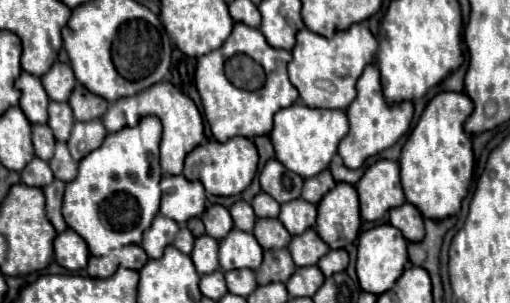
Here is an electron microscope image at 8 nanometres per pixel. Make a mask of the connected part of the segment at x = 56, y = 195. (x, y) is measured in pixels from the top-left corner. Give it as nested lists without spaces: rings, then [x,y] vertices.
[[[54,180],[52,184],[44,186],[44,194],[46,194],[46,214],[52,222],[52,226],[56,228],[56,232],[62,232],[66,230],[66,222],[62,218],[62,198],[64,198],[64,188],[66,188],[66,182],[64,180]]]

